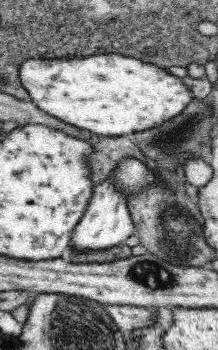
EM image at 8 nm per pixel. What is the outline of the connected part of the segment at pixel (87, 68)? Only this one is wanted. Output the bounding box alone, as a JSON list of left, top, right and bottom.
[20,55,196,137]

